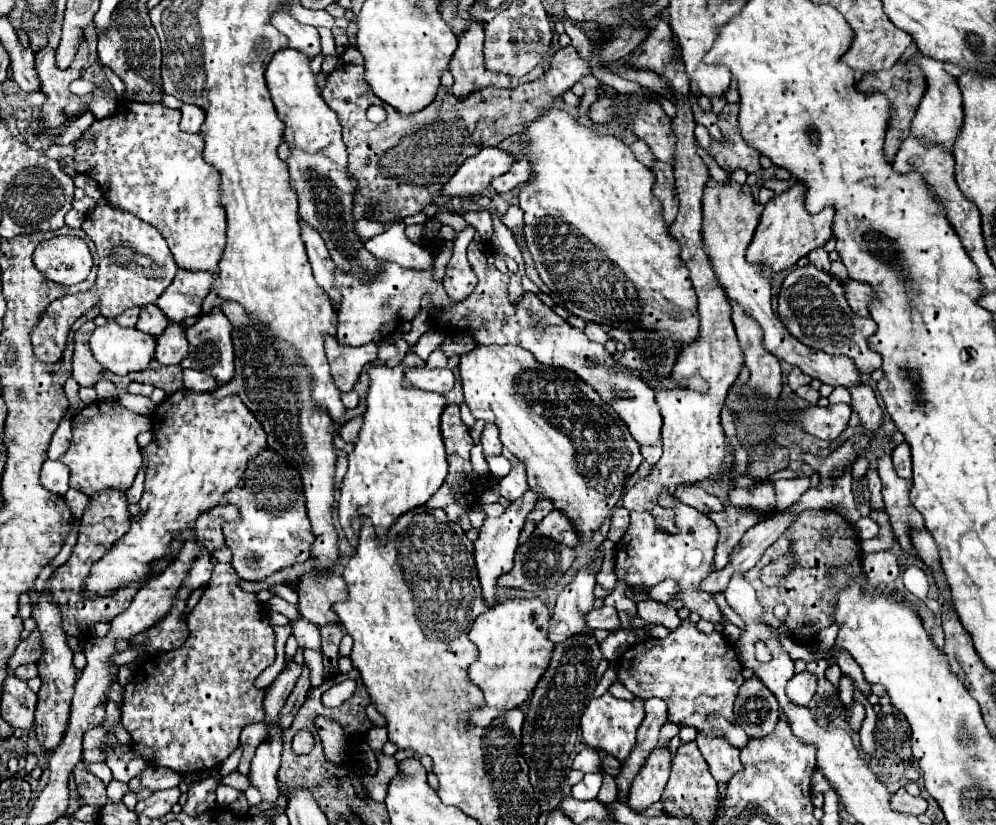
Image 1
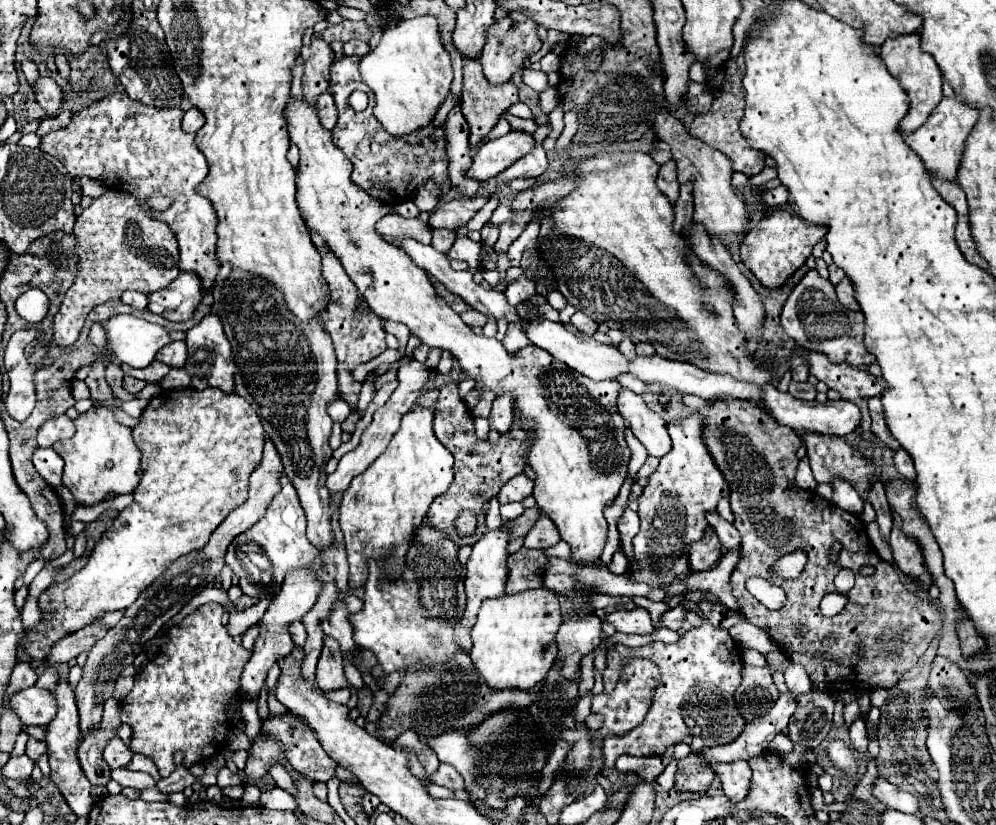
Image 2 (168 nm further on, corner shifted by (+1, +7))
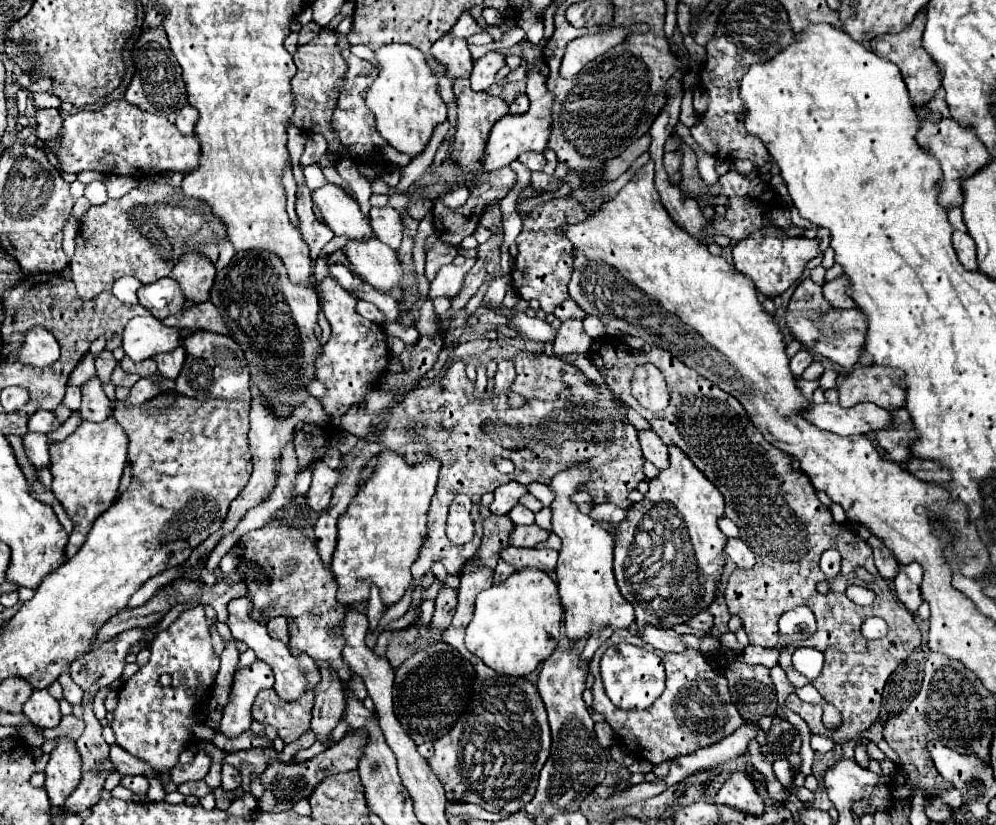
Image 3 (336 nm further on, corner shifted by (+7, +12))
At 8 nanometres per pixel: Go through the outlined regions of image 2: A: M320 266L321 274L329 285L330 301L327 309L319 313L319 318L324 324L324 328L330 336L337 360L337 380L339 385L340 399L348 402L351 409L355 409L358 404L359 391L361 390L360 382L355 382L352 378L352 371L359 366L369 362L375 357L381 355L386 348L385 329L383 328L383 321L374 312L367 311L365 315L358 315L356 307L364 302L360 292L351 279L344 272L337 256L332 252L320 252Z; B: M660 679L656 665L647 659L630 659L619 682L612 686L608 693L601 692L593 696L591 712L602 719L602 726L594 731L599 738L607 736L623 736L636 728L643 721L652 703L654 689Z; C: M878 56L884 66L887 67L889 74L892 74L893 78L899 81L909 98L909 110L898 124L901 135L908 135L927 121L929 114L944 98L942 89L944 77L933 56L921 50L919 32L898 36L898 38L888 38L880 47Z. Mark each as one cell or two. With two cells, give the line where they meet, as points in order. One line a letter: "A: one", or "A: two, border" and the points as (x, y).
A: one
B: one
C: one

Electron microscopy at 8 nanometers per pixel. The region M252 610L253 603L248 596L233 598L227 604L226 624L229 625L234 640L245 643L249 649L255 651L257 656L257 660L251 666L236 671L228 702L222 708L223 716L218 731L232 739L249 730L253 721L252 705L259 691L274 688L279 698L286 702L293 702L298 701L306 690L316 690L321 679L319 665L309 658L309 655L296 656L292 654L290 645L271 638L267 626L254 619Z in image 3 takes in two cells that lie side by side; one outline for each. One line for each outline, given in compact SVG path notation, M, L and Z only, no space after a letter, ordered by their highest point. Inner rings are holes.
M248 596L231 599L227 604L226 624L229 625L234 640L242 641L249 649L253 649L257 660L263 661L272 669L274 689L279 698L286 702L298 701L306 690L316 690L321 679L319 665L309 658L309 655L296 656L292 654L290 645L271 638L267 626L254 619L252 610L253 603Z
M256 660L251 666L236 671L228 702L222 708L218 731L225 737L236 739L249 730L254 699L266 688L274 688L274 674L263 661Z

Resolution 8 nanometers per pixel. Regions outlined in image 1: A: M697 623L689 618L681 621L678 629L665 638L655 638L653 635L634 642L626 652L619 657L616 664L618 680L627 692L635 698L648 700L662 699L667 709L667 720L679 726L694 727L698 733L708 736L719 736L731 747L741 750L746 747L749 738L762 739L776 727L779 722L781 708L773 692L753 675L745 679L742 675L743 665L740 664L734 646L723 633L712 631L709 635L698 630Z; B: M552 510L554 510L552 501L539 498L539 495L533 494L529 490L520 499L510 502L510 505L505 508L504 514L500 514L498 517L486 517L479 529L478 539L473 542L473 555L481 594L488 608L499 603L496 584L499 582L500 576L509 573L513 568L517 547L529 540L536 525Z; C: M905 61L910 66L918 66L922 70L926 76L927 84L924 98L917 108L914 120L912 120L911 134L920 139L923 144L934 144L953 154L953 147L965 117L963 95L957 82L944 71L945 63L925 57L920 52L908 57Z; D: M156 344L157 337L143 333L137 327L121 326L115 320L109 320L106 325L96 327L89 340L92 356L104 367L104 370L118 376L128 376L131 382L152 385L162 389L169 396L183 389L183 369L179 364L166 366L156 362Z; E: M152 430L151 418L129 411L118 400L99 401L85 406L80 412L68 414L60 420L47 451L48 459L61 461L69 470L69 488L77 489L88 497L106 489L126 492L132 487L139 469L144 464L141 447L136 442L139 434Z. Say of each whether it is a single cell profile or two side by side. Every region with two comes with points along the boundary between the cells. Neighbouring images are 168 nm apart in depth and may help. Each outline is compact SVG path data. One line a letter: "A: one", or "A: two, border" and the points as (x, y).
A: two, border (745, 679), (739, 686), (733, 700), (732, 710), (735, 721), (749, 737)
B: two, border (539, 498), (525, 516), (519, 533), (519, 544)
C: one
D: two, border (154, 360), (143, 370), (132, 371), (127, 375)
E: two, border (71, 415), (69, 444), (59, 457), (59, 460)

